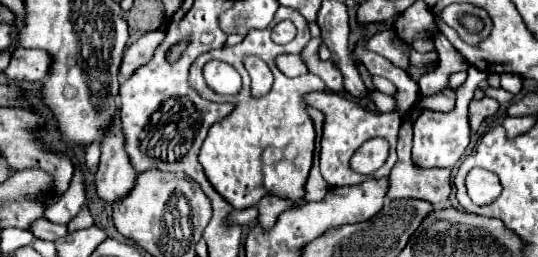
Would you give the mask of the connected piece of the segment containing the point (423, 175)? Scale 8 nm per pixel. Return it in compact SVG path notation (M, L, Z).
M404 122L398 136L398 162L388 178L388 198L418 198L440 204L450 196L448 168L418 168L412 162L412 124Z

